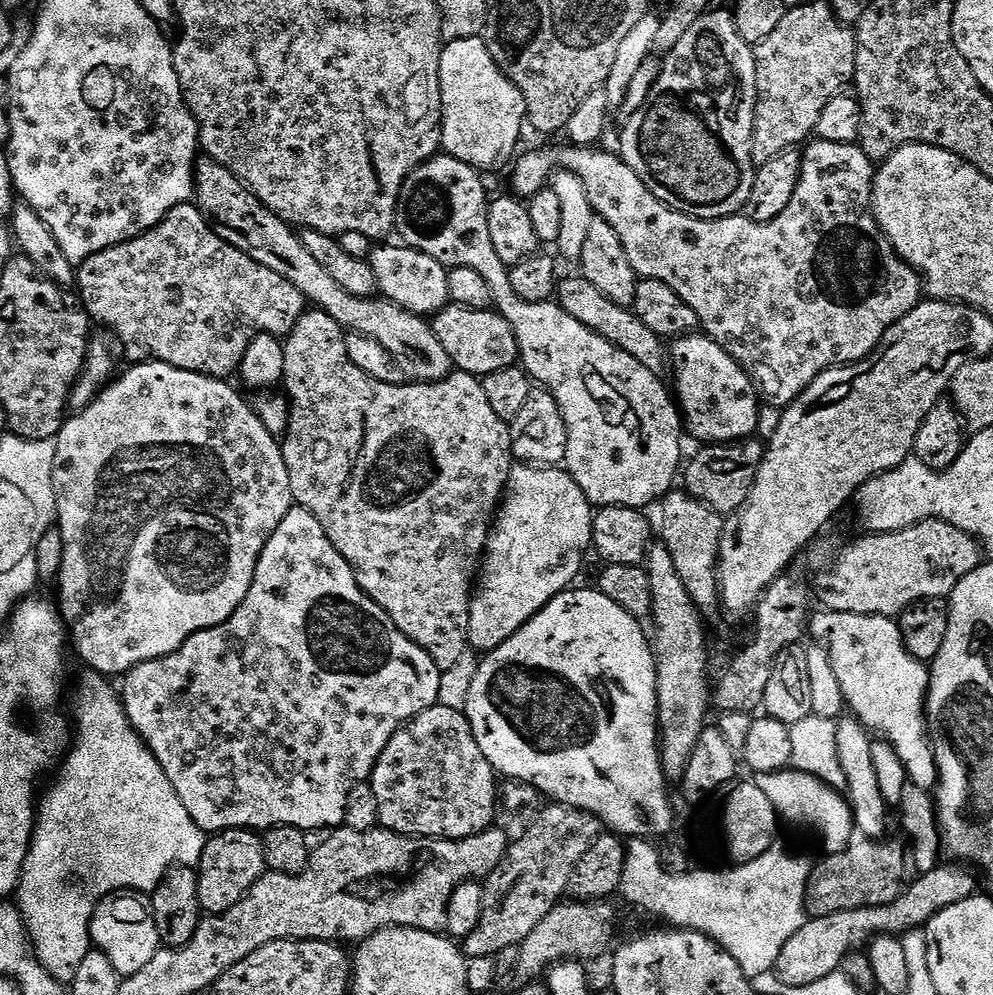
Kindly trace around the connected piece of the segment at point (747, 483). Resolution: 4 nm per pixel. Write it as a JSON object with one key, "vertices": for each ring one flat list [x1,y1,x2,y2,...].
{"vertices":[[749,438,739,441,738,446,714,444,701,447,700,453,682,468,682,488,698,502,710,506,721,516,728,518,730,514,739,513,740,507,746,502,750,490,756,481,758,470,764,461,766,451,759,439]]}

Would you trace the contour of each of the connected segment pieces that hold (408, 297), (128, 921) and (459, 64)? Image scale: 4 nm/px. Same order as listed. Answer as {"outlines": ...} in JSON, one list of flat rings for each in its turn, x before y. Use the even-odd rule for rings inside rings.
{"outlines":[[[384,242,373,247,367,259,374,270,374,278,378,278,379,295,389,300,391,304,396,304,408,312,413,312,416,316,425,318,431,318,443,308,447,308,450,303,448,299,449,269,445,268,442,262,438,262,438,258,430,258,430,254,422,254,400,242,388,243,392,242]],[[131,890,111,892,102,897,92,915,88,935,98,951,110,958,110,966,114,966,121,978,138,974,138,970,142,970,162,947,149,901]],[[480,36,450,40,443,45,440,53,440,89,440,142,447,155,466,162,484,174,491,168,500,168,504,163,507,165,517,155,516,143,520,140,520,131,526,128,526,102,522,98,522,90,515,88,506,74,502,74,494,58,490,58,490,50]]]}

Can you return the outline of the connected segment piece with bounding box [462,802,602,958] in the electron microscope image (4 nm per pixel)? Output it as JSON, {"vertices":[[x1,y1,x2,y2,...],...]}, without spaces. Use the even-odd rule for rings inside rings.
{"vertices":[[555,802,508,845,508,851,498,866,483,881,484,909,478,926,463,937,465,957,491,956,495,958,507,948,520,948,524,939,565,899,570,874,578,866,578,858,598,842,602,834,601,817,595,812,583,812]]}

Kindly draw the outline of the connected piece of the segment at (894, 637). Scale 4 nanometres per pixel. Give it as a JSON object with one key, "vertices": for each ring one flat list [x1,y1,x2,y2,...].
{"vertices":[[819,611,811,613,806,632,816,639,813,641,817,645,828,651,830,666,834,668,834,675,842,686,847,711,869,733,886,741,903,762,911,783,925,790,935,789,936,755,926,735,924,715,929,669,914,659,910,650,906,650,900,625,893,617]]}

